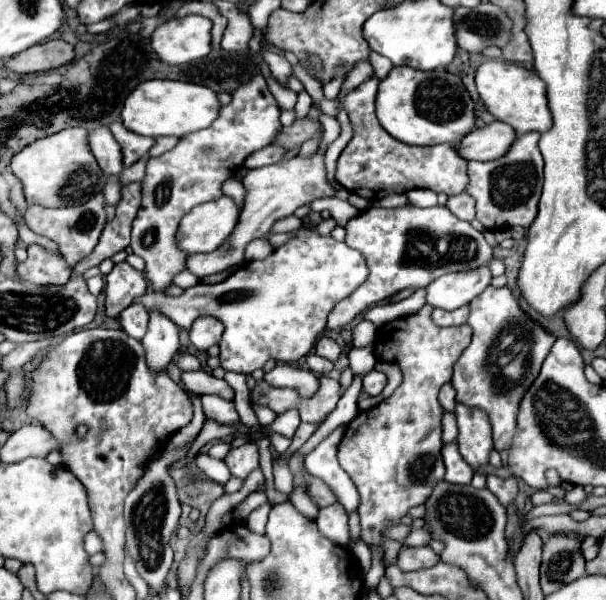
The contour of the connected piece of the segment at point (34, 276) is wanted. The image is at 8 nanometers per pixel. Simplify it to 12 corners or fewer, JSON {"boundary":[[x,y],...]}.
{"boundary":[[29,245],[17,275],[35,285],[65,285],[61,253]]}

